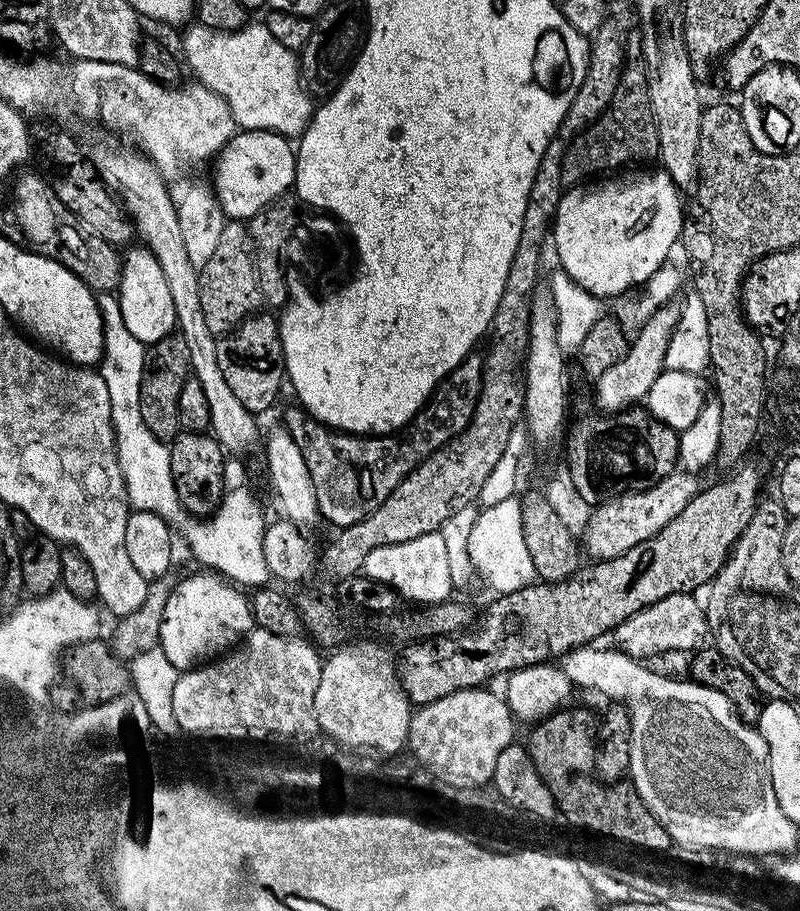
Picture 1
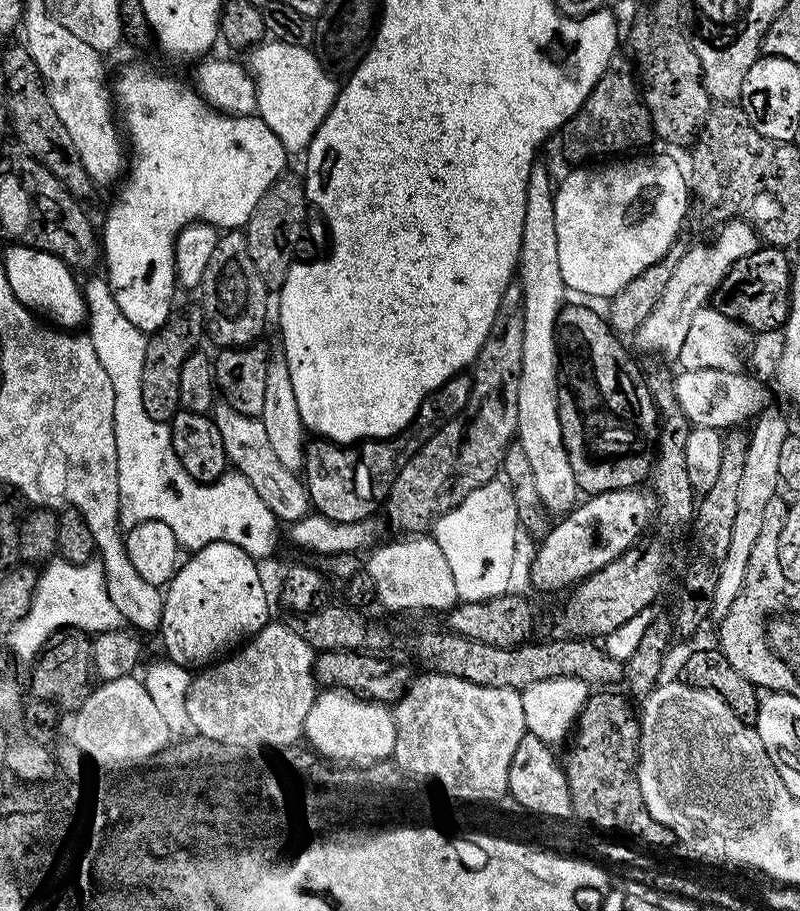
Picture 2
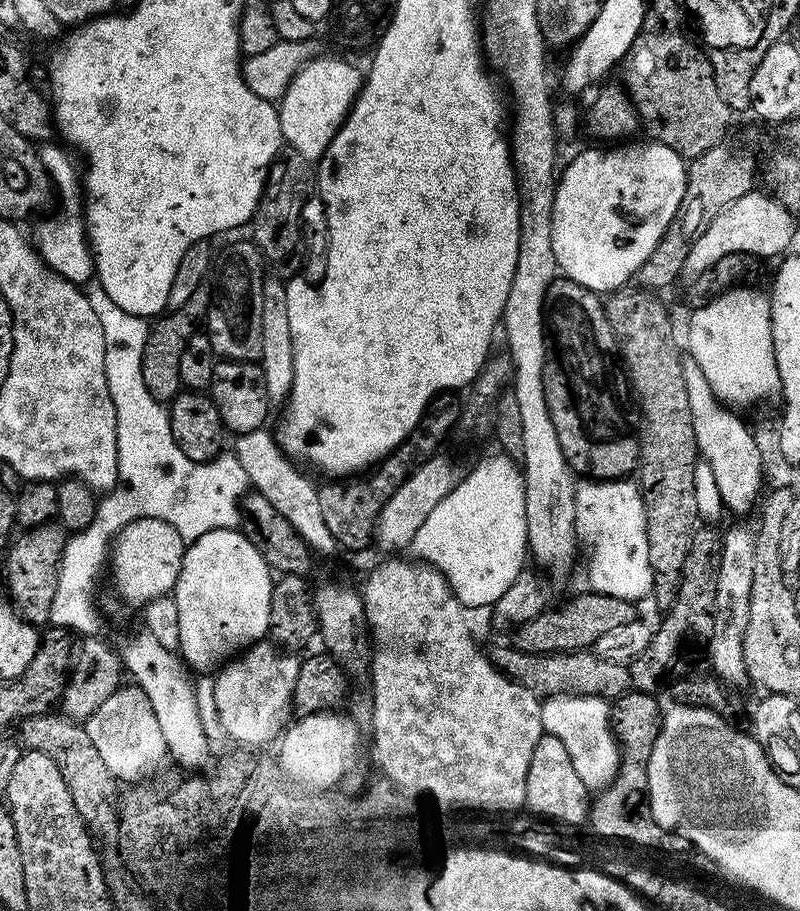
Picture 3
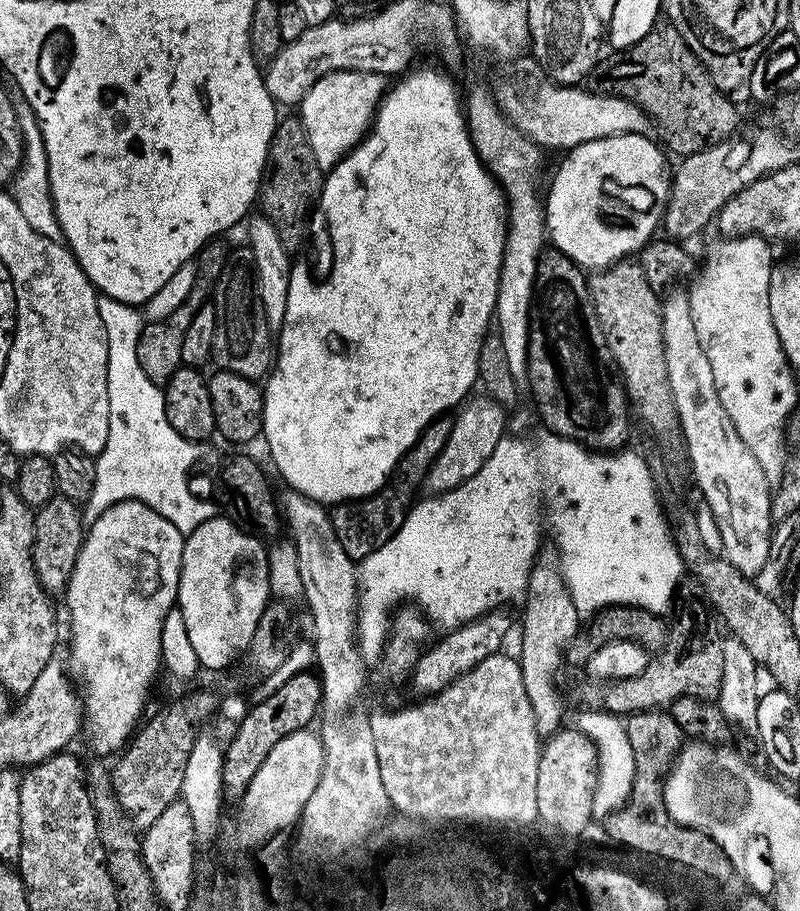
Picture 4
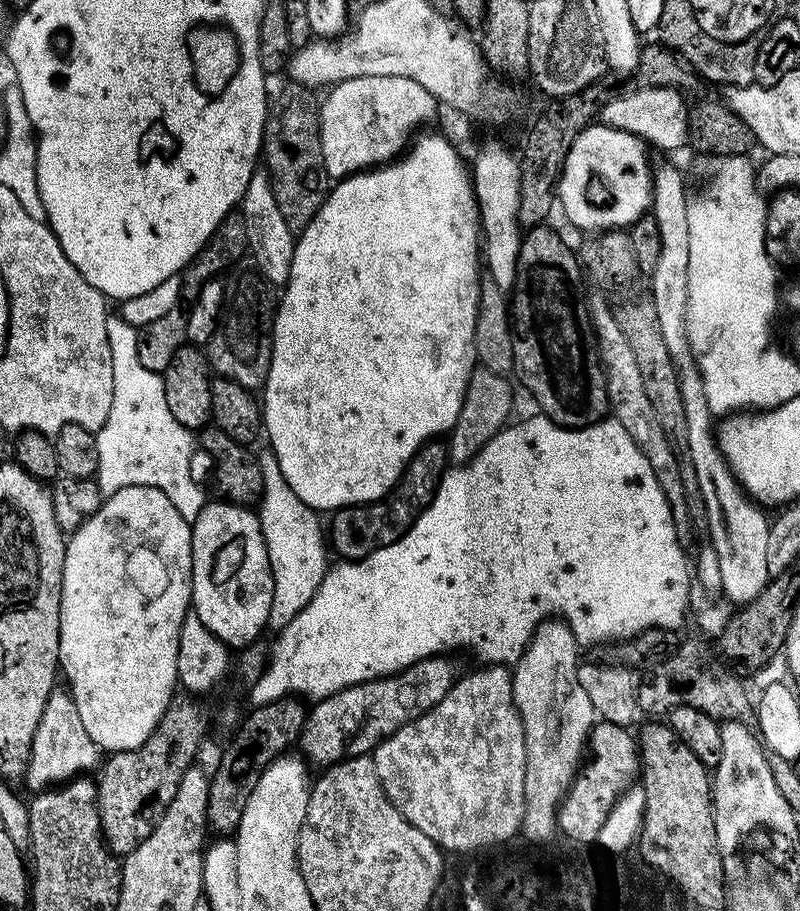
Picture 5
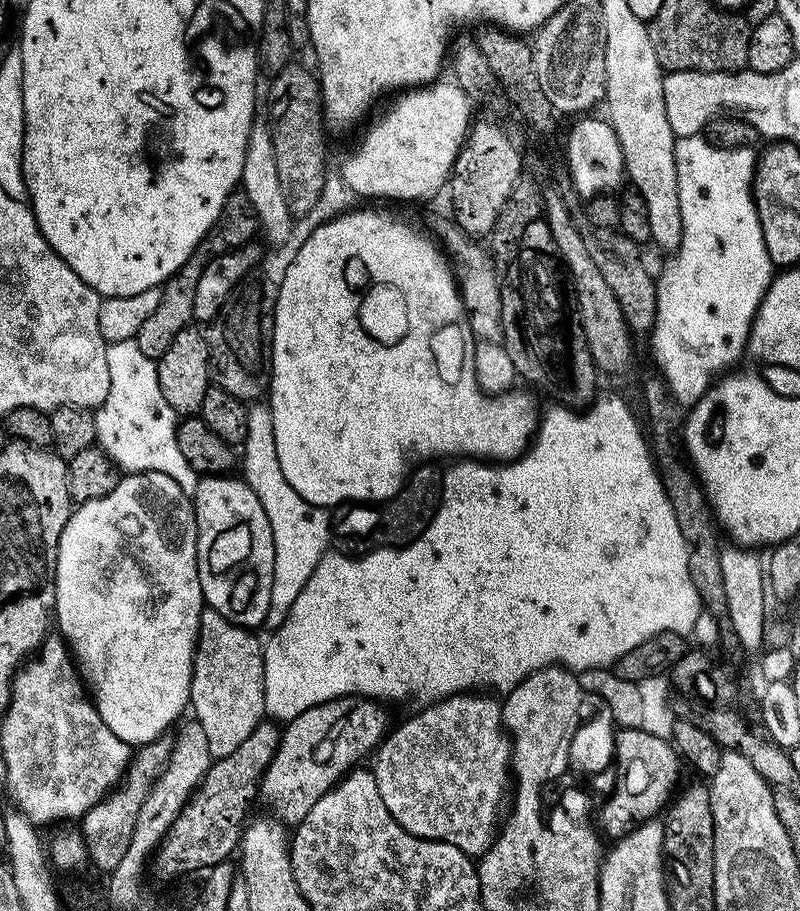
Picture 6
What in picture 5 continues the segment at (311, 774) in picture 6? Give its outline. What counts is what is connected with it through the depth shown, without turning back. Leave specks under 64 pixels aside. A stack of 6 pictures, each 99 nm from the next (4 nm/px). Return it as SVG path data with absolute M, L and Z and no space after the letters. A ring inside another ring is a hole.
M447 655L419 660L393 676L367 680L315 701L307 709L304 731L300 733L298 748L309 765L327 766L348 760L352 756L367 756L390 734L402 726L425 716L431 708L446 698L457 679L458 671Z

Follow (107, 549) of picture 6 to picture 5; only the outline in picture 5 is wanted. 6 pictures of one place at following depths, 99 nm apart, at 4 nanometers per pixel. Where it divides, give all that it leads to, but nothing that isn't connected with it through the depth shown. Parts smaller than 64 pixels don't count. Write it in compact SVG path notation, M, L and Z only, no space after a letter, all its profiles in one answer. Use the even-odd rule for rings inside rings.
M126 486L107 497L100 508L84 525L67 537L64 545L64 573L62 574L62 598L60 599L60 667L59 671L68 679L67 691L72 697L78 716L86 734L105 753L134 750L150 738L158 726L168 703L174 698L178 688L178 634L182 622L192 607L192 526L182 518L180 511L154 486Z

